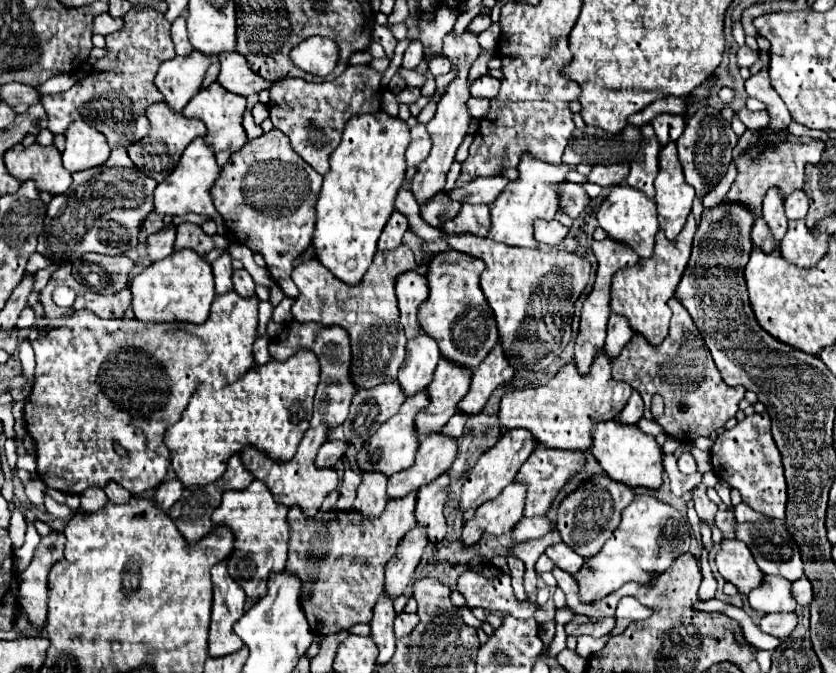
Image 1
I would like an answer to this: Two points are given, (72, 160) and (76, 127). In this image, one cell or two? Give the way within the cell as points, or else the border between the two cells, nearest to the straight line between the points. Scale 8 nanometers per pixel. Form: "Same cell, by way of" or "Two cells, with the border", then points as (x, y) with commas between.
Same cell, by way of (78, 144)

